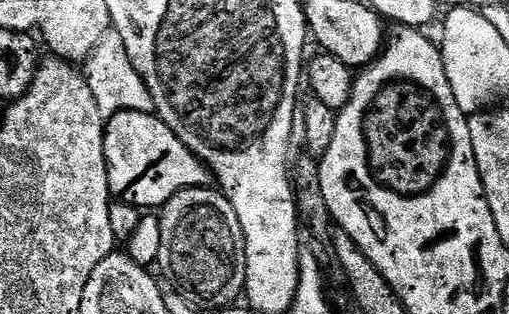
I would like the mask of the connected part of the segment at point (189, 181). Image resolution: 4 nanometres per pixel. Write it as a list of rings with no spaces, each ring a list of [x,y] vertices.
[[[118,111],[109,116],[100,141],[106,154],[105,186],[115,200],[139,209],[165,208],[178,191],[189,187],[205,187],[212,176],[205,163],[193,155],[180,137],[157,114],[149,111]]]

